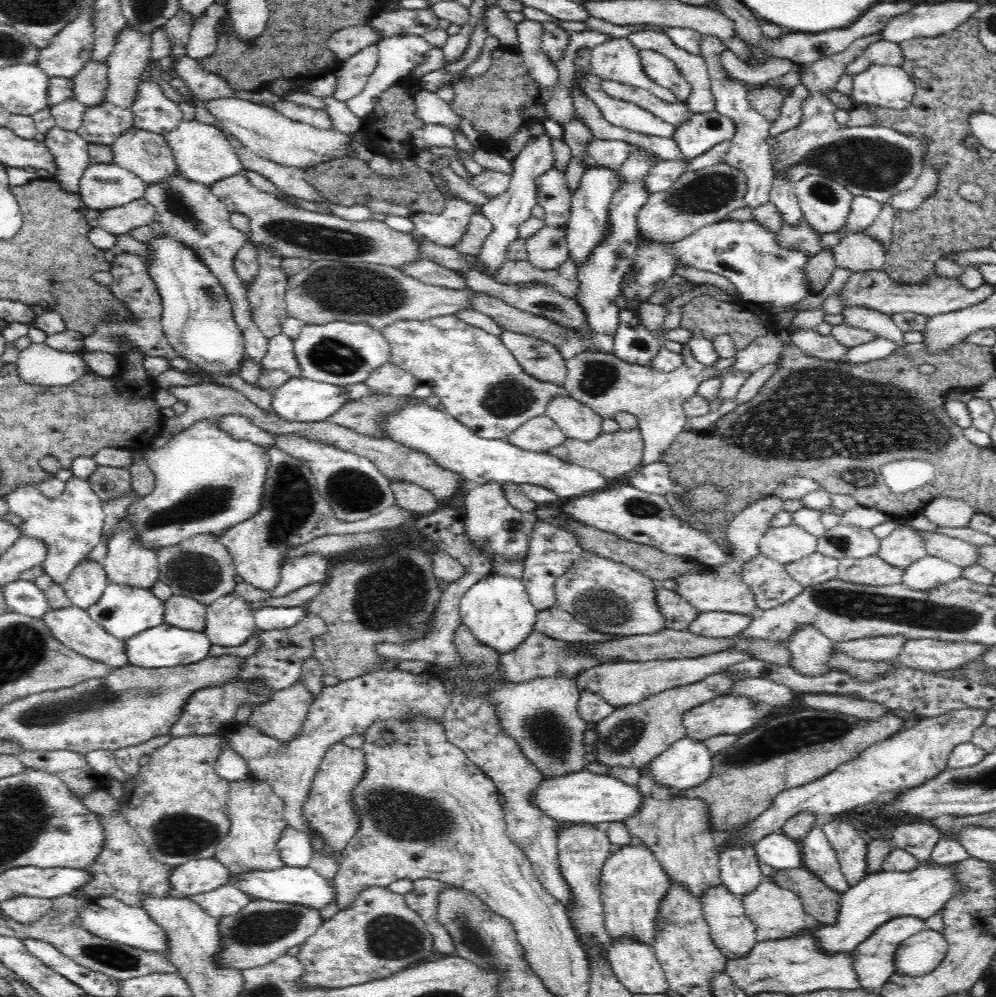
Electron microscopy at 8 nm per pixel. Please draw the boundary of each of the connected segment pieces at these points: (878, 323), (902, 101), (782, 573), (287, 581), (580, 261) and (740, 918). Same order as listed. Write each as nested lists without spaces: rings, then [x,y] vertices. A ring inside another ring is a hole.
[[[847,306],[842,313],[846,325],[868,330],[898,344],[904,343],[904,332],[898,328],[891,315],[859,306]]]
[[[872,65],[853,77],[851,98],[853,104],[880,106],[892,110],[904,110],[918,92],[918,83],[909,75],[904,66]]]
[[[764,553],[750,557],[742,565],[740,576],[755,595],[758,613],[786,604],[805,590],[788,574],[785,564],[764,556]]]
[[[306,553],[288,561],[280,572],[278,586],[271,592],[271,597],[288,596],[310,583],[319,583],[329,578],[328,560],[318,553]]]
[[[596,165],[588,167],[580,184],[571,197],[571,215],[567,226],[567,245],[569,257],[576,261],[576,267],[582,267],[591,257],[592,250],[606,240],[606,234],[610,232],[608,223],[608,208],[612,202],[613,194],[619,187],[620,177],[614,169]]]
[[[723,884],[712,885],[699,898],[704,918],[709,924],[712,941],[730,960],[744,958],[758,944],[756,925],[746,916],[742,895],[733,895]]]

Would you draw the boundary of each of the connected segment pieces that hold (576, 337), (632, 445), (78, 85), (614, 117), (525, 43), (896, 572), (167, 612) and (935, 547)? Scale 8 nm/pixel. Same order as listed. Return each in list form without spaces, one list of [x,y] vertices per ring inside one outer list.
[[[468,288],[464,289],[465,292],[469,294],[469,298],[471,298],[470,309],[486,314],[486,316],[492,318],[500,328],[503,328],[504,331],[525,334],[526,336],[539,338],[544,342],[553,344],[560,351],[564,360],[579,355],[584,350],[600,350],[604,352],[613,352],[614,350],[615,337],[609,334],[598,334],[591,330],[591,328],[588,328],[588,330],[564,328],[549,318],[526,312],[518,307],[514,308],[512,305],[506,304],[503,300],[487,295],[486,293],[476,292]]]
[[[639,428],[632,430],[618,430],[613,433],[600,433],[596,439],[588,442],[568,438],[557,447],[551,448],[549,454],[556,456],[557,459],[566,463],[576,464],[595,472],[606,479],[618,479],[620,476],[636,469],[636,466],[642,465],[644,441]]]
[[[90,61],[72,78],[73,98],[84,107],[99,106],[108,90],[108,65]]]
[[[574,71],[574,82],[582,87],[584,93],[593,100],[604,119],[612,126],[662,138],[670,138],[676,130],[676,126],[640,108],[637,104],[608,96],[602,90],[602,79],[593,72],[575,74]]]
[[[524,20],[515,24],[518,33],[518,54],[527,68],[528,76],[533,78],[541,89],[551,89],[557,83],[556,64],[542,51],[544,28],[540,22]]]
[[[878,555],[861,559],[840,559],[837,578],[865,586],[889,586],[902,583],[904,569],[892,566]]]
[[[173,594],[164,606],[164,623],[186,630],[205,630],[207,606],[198,600]]]
[[[917,532],[923,536],[924,547],[929,555],[942,558],[962,568],[972,566],[980,558],[978,545],[936,532]]]

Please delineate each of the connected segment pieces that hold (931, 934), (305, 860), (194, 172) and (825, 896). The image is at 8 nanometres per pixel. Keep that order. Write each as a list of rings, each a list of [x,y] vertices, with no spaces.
[[[926,928],[900,944],[895,955],[896,974],[911,978],[930,974],[942,964],[948,948],[941,932]]]
[[[290,826],[283,830],[277,849],[286,866],[300,868],[309,866],[313,854],[309,835]]]
[[[196,120],[183,121],[178,128],[169,132],[165,139],[172,149],[178,172],[194,182],[212,186],[216,181],[244,170],[234,147],[228,142],[225,131],[214,125]]]
[[[776,869],[769,880],[796,893],[803,902],[803,909],[822,925],[836,922],[843,894],[832,890],[808,869]]]

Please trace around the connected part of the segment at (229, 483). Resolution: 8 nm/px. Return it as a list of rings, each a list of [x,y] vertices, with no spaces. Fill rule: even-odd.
[[[214,418],[198,420],[190,428],[172,438],[159,449],[151,447],[144,451],[148,467],[155,475],[152,494],[128,506],[129,522],[139,535],[144,547],[158,550],[180,544],[183,540],[202,534],[220,534],[222,531],[252,519],[260,512],[264,484],[270,468],[270,459],[264,446],[249,440],[236,440],[220,430]]]

